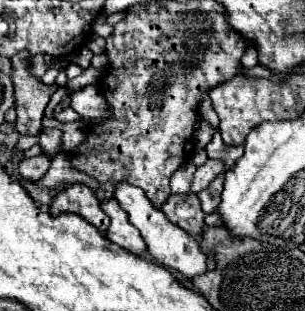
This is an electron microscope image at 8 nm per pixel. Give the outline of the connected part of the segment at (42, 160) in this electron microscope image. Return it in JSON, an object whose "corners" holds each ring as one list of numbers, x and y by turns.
{"corners":[[44,153,20,161,20,175,30,181,38,181,40,177,46,175,48,169,50,169,50,157]]}

